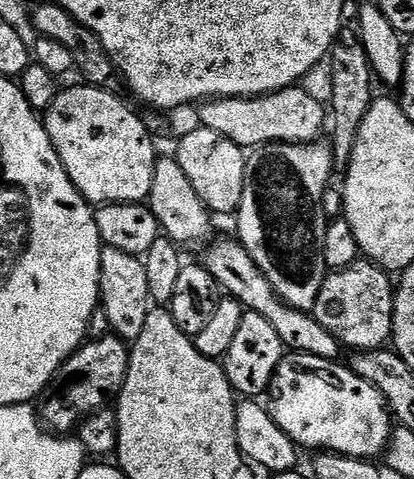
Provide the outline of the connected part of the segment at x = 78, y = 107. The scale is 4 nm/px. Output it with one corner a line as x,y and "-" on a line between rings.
79,84
61,89
54,104
43,115
42,121
70,180
89,204
109,202
147,203
150,188
154,184
154,168
158,161
156,146
152,143
153,131
149,130
145,119
139,118
120,98
115,98
108,88
91,84

